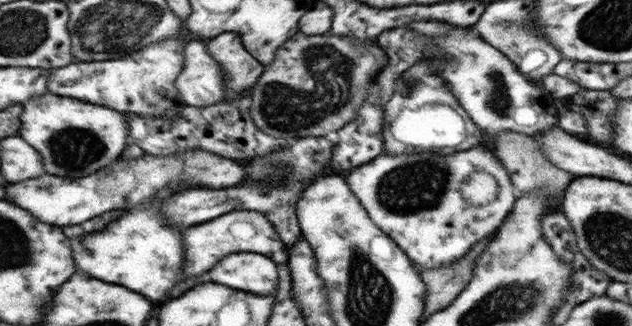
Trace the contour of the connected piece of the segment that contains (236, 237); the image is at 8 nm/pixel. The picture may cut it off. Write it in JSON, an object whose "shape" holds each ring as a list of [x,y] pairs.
{"shape":[[[239,210],[222,214],[193,228],[185,228],[185,272],[181,272],[181,278],[203,274],[227,252],[255,252],[271,258],[277,266],[287,263],[288,251],[285,250],[285,244],[281,242],[271,221],[265,218],[263,213]]]}

